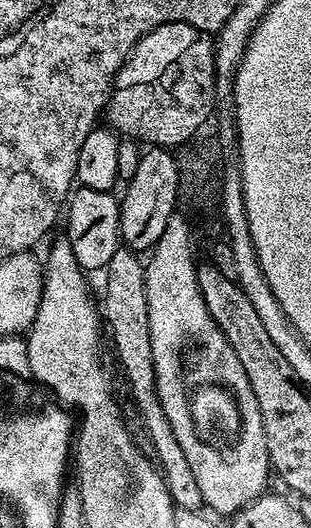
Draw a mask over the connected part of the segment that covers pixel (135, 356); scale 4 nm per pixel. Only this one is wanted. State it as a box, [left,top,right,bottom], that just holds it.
[101,247,204,512]

